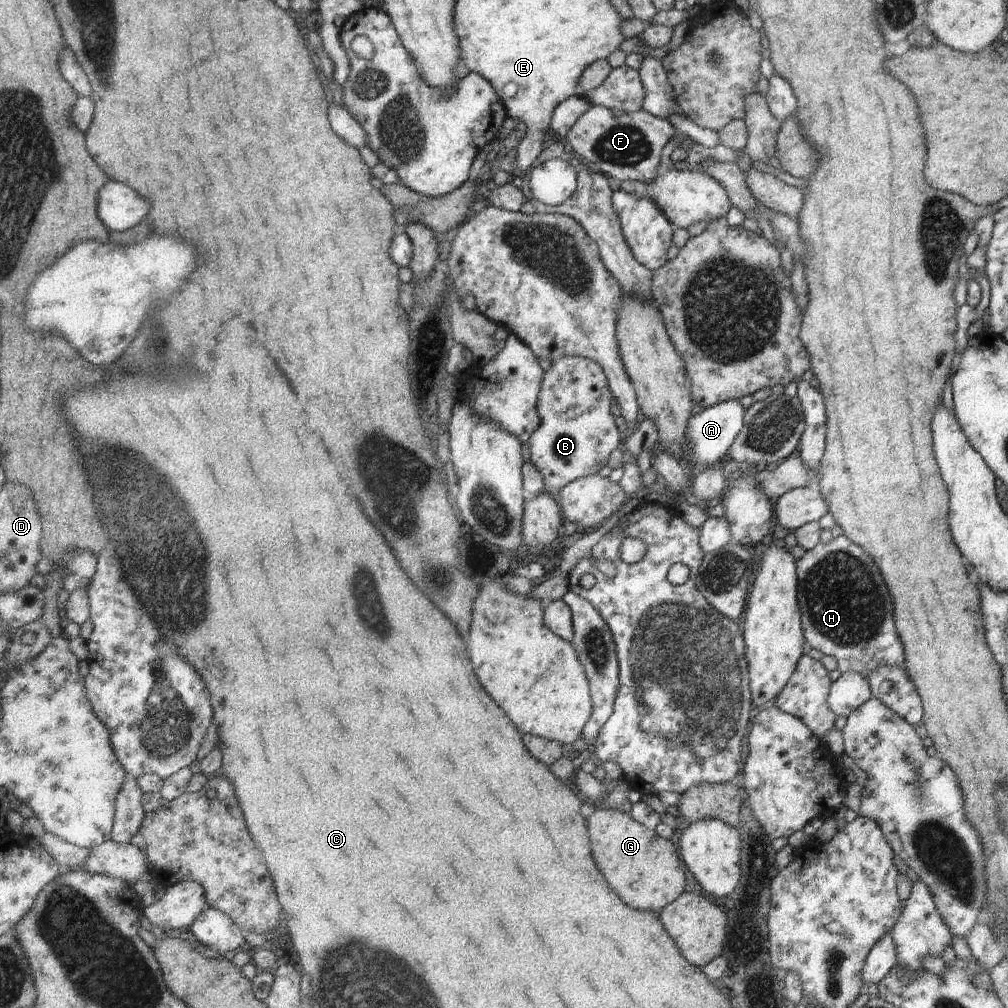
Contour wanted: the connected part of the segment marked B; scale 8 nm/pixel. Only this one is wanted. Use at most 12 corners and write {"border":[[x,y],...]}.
{"border":[[563,357],[545,373],[531,462],[546,491],[597,475],[622,438],[608,376]]}

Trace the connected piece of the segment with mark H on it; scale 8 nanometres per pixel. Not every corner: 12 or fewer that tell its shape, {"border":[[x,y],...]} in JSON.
{"border":[[845,535],[795,561],[804,641],[839,672],[903,669],[891,598]]}

